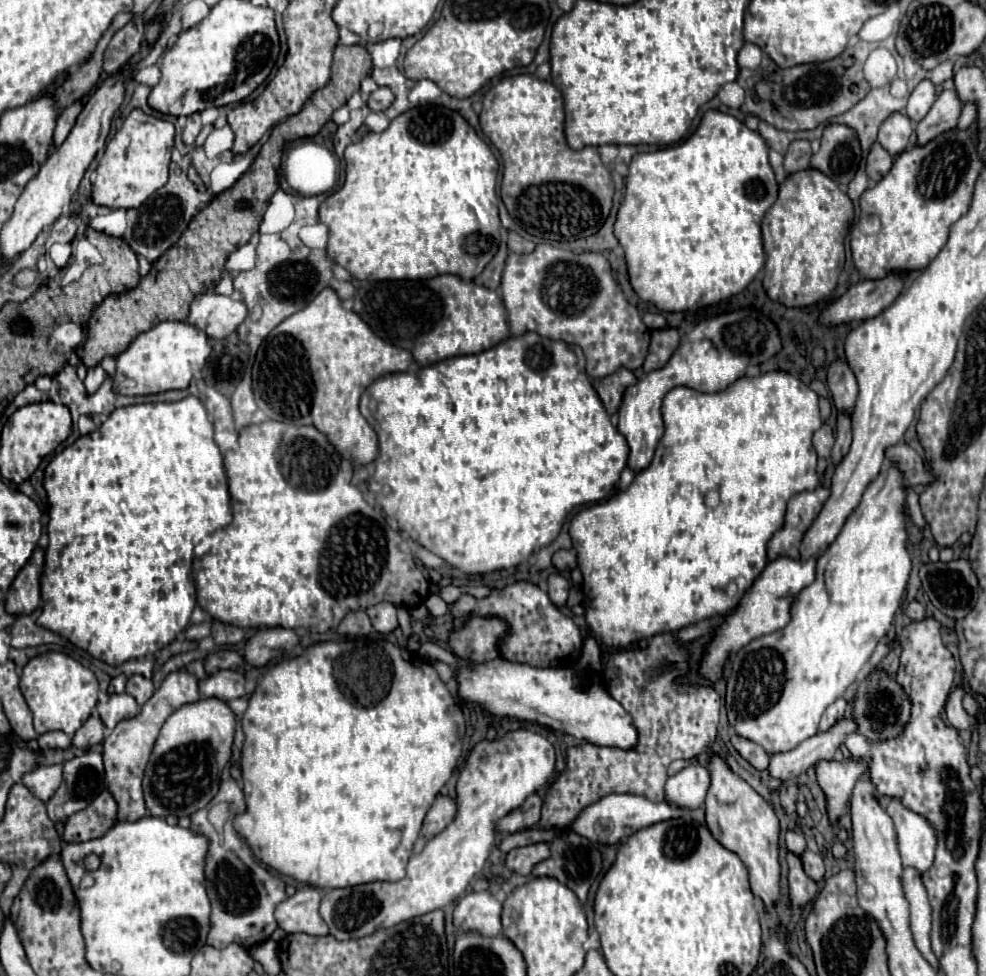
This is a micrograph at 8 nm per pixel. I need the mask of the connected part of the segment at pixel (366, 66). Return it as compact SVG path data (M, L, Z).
M337 45L333 53L331 79L335 79L335 83L341 87L345 97L349 97L349 93L359 91L359 83L365 79L365 75L369 75L369 71L371 71L371 55L367 55L365 47Z

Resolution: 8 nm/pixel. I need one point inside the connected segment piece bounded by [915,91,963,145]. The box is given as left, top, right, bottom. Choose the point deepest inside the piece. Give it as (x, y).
(943, 116)

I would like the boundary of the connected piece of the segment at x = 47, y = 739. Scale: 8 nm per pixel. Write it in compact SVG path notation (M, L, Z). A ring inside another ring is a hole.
M51 731L51 733L43 733L39 735L39 747L43 751L47 749L67 749L71 747L71 735L63 733L63 731Z

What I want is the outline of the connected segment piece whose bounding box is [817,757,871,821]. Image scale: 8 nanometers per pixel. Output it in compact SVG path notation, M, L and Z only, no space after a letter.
M859 757L859 759L847 759L847 761L819 761L817 763L817 779L821 789L827 795L829 801L829 817L835 821L847 811L847 801L851 797L851 791L861 775L869 771L871 759Z

